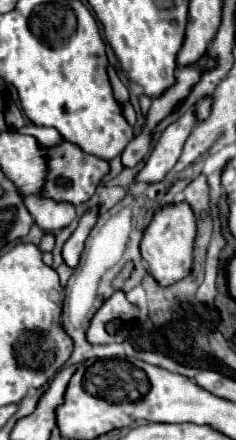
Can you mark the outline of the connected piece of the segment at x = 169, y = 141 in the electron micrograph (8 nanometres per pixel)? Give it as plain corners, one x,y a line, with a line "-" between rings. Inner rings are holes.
189,110
179,116
175,124
171,124
155,144
151,156
147,158
145,166
137,172
135,182
145,182
145,184
157,184
161,182
167,172
175,166
175,162
181,156
181,148
189,136
189,132
195,126
195,112

